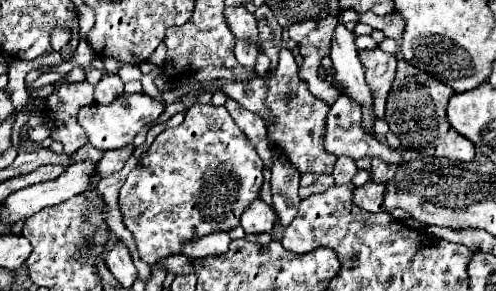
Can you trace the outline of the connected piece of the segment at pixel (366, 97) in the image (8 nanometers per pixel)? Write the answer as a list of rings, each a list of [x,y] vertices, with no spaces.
[[[339,25],[333,35],[331,59],[335,67],[335,81],[343,87],[343,93],[351,97],[355,103],[361,105],[363,113],[363,131],[369,135],[373,133],[373,97],[371,89],[365,83],[365,71],[357,55],[355,35]]]

